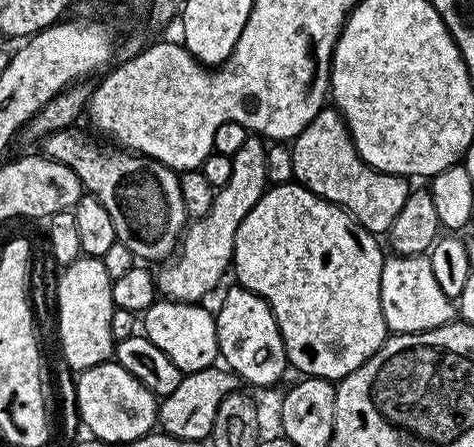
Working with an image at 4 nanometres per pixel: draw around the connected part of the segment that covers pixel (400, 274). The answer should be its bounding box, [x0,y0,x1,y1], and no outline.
[380,255,456,335]

